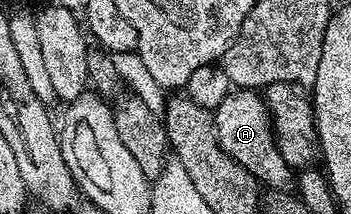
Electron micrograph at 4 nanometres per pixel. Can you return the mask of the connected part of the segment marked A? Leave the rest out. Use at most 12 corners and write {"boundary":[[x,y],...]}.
{"boundary":[[230,89],[213,123],[219,144],[262,187],[294,189],[269,107]]}

